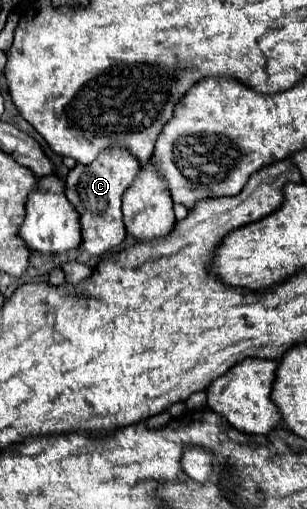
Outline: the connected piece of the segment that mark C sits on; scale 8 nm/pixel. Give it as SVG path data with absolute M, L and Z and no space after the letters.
M113 145L105 149L91 165L75 165L67 175L67 199L81 213L83 227L83 247L89 255L103 255L105 251L117 247L125 239L125 225L121 213L121 195L129 189L135 175L139 171L139 161L127 153L127 149L119 149Z

